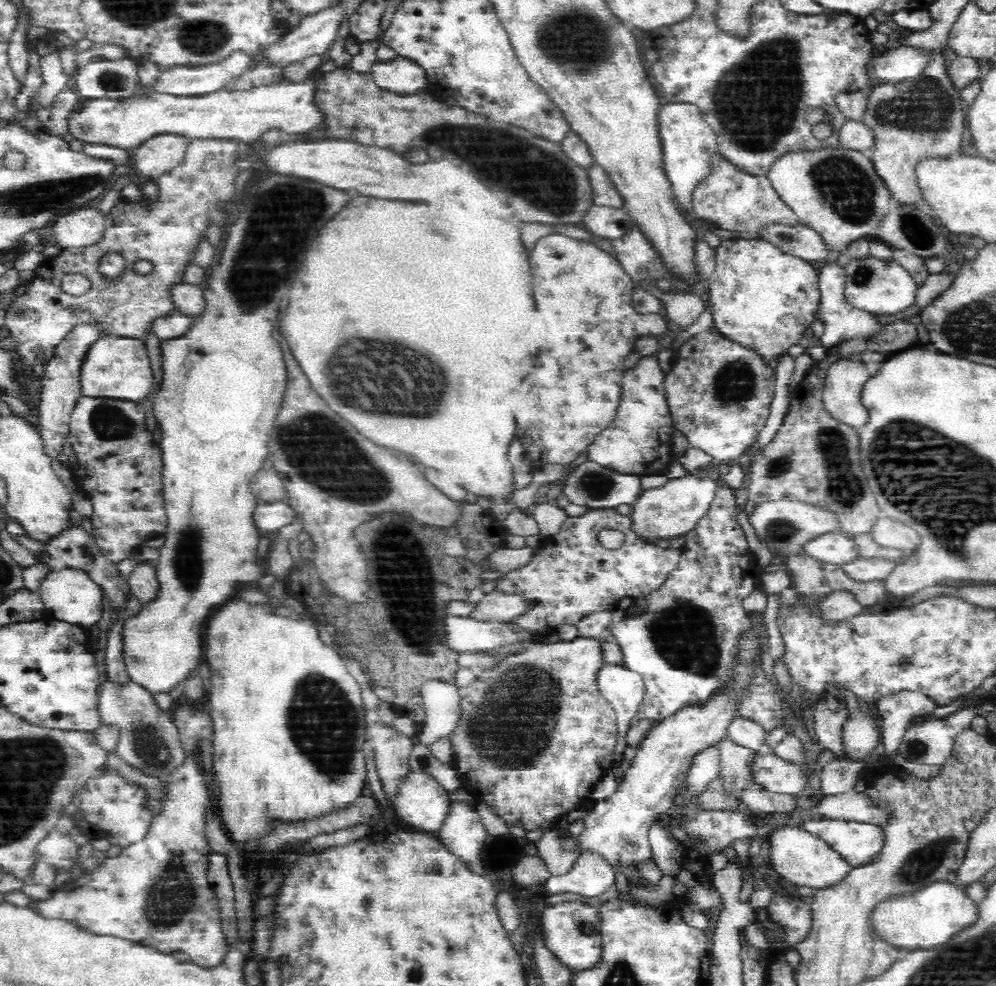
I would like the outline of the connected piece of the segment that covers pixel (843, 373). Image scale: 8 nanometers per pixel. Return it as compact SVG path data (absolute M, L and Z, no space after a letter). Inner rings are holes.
M860 359L831 364L822 390L828 413L841 424L855 429L866 426L869 413L862 403L862 392L870 378L872 374Z

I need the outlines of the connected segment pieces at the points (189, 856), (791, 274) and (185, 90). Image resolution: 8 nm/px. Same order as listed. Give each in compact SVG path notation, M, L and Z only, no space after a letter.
M188 704L178 707L172 721L178 729L183 747L191 754L172 776L164 778L169 784L167 801L163 804L161 814L152 821L148 834L133 845L123 847L117 857L104 859L101 865L89 872L90 882L87 885L72 891L55 889L50 899L36 902L33 908L43 917L74 923L96 935L128 940L129 943L156 949L166 955L188 955L190 962L195 965L213 967L222 964L227 945L218 918L218 898L206 880L209 848L204 839L204 804L210 803L210 793L203 769L193 756L198 740L212 738L212 721L207 708L196 709Z
M724 239L717 246L715 269L705 281L714 326L728 338L756 349L768 362L798 344L804 332L814 324L819 311L821 290L819 272L810 261L789 255L766 239Z
M234 52L223 63L207 67L174 67L159 73L150 90L158 94L178 97L202 96L220 91L222 84L248 68L249 57L244 52Z

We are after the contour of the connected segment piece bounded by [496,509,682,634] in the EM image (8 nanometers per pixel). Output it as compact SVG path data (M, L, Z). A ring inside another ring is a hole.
M589 509L584 516L572 518L570 524L564 524L562 532L552 536L552 542L548 542L544 548L537 549L531 561L515 571L507 573L504 579L498 579L496 590L504 592L517 592L531 600L532 608L523 615L516 617L515 626L531 630L534 634L544 631L548 626L558 627L558 624L575 625L579 620L591 612L614 608L620 600L631 598L635 603L640 603L644 598L656 592L666 582L668 575L675 570L682 558L682 551L669 548L662 549L658 545L648 545L631 532L630 517L616 514L614 510ZM604 530L618 530L624 536L624 543L618 548L606 548L600 541L600 532Z

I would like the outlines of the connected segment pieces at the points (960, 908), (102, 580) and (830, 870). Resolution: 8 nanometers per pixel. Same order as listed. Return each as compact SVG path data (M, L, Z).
M948 882L930 884L920 890L916 896L908 896L902 900L886 902L876 910L873 927L884 941L904 948L932 948L938 944L946 944L948 940L970 930L979 922L980 904L968 898L964 888Z
M74 527L70 530L70 534L66 532L62 536L59 535L58 538L51 540L47 544L45 550L49 552L52 558L62 560L69 569L76 569L86 573L88 577L105 591L105 594L107 594L113 604L125 604L128 594L130 594L127 581L118 577L116 567L100 552L98 545L83 529Z
M800 826L778 828L771 833L769 839L771 843L770 859L776 871L785 881L796 887L832 888L844 882L850 876L850 872L853 872L852 865L839 852Z

